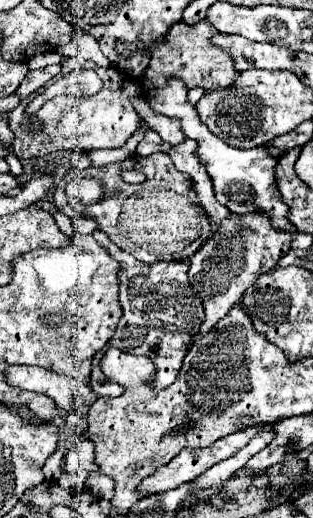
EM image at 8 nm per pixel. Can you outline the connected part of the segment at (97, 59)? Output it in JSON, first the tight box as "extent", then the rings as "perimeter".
{"extent":[57,32,111,66],"perimeter":[[[75,32],[73,40],[61,48],[57,48],[57,52],[63,58],[71,58],[71,56],[83,56],[85,60],[95,62],[97,66],[111,66],[111,62],[103,56],[103,52],[99,50],[97,40],[87,34],[87,32]]]}

